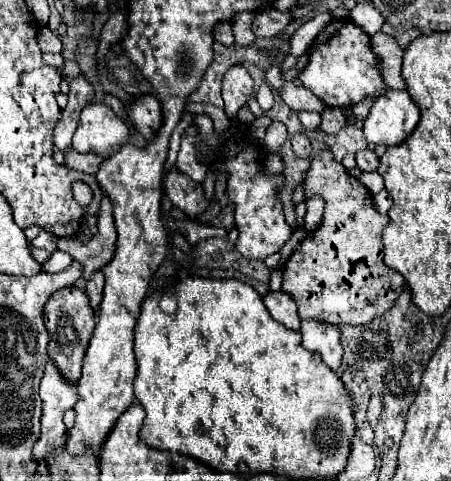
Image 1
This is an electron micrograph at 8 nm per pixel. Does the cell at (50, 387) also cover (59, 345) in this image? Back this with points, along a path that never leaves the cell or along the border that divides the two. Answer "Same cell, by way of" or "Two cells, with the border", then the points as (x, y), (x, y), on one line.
Two cells, with the border (49, 358), (54, 360), (54, 363), (56, 363), (57, 368), (61, 371), (61, 376), (64, 376), (65, 380), (69, 381), (69, 384), (77, 384)

